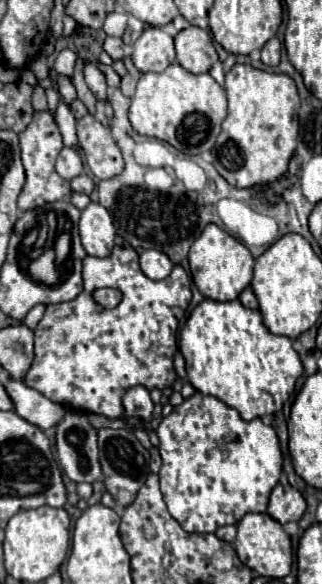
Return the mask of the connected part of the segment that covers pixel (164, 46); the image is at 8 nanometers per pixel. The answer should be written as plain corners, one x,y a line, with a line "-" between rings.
149,27
133,43
131,53
133,65
141,73
161,73
175,61
173,37
163,33
159,27

